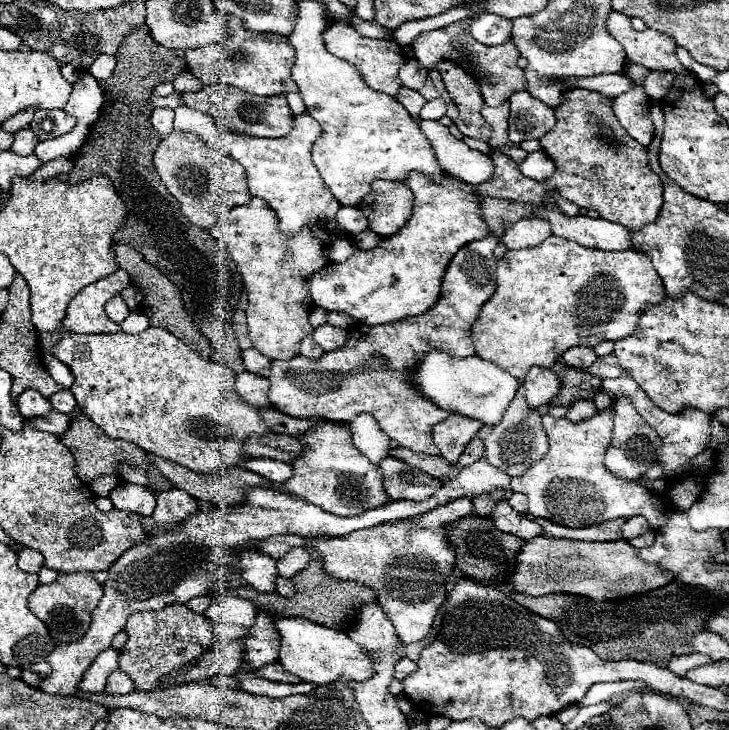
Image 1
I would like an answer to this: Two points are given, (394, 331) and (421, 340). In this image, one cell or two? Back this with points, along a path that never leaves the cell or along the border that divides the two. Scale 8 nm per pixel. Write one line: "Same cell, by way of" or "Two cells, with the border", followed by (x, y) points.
Same cell, by way of (404, 339)

